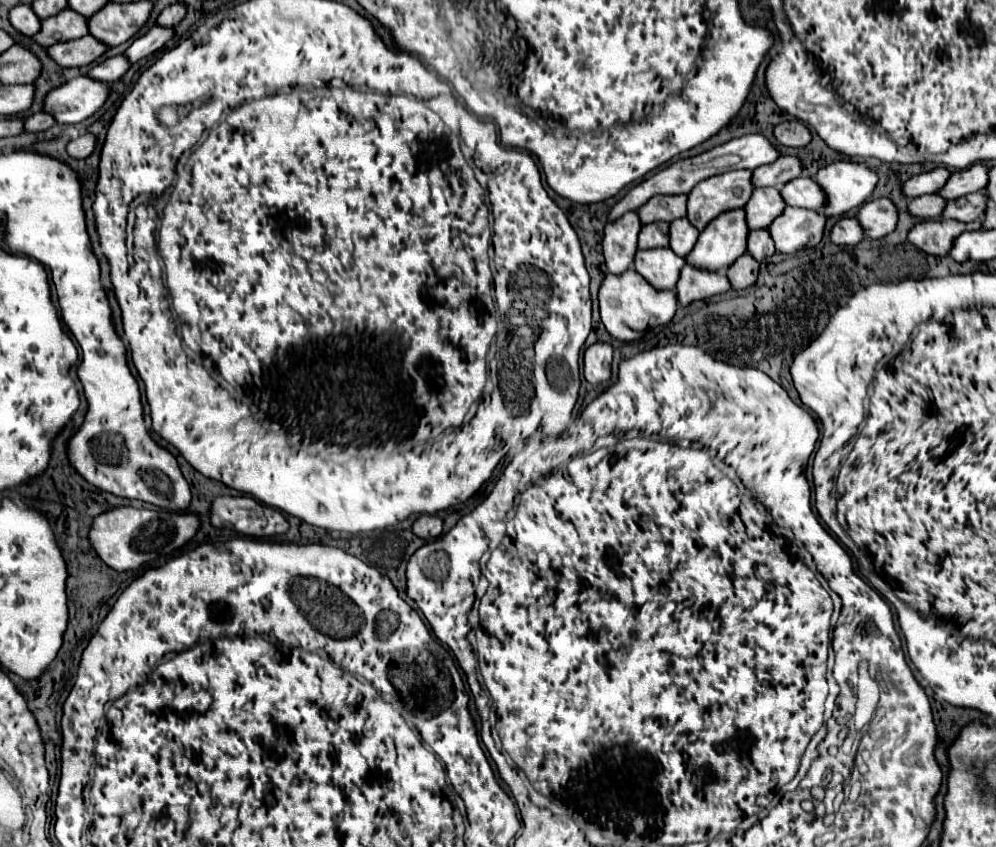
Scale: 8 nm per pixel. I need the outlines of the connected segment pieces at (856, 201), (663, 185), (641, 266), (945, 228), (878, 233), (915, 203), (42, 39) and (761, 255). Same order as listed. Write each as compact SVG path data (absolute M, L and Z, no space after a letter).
M838 161L816 173L816 183L826 195L822 215L836 217L860 207L874 191L878 177L864 163Z
M744 135L738 139L732 139L724 145L718 145L710 151L704 151L696 157L688 157L688 159L680 159L672 165L668 165L666 169L658 171L656 175L644 179L640 185L636 185L634 189L630 189L624 199L620 199L608 213L608 221L616 221L618 217L622 217L628 211L636 211L638 207L642 207L650 197L654 195L688 195L692 191L694 185L698 185L702 179L708 179L712 175L720 175L726 171L734 171L734 169L756 169L760 165L766 165L770 161L774 161L778 157L778 151L770 145L770 141L762 135Z
M646 249L636 253L636 271L658 291L672 291L678 283L680 271L686 261L674 255L670 249Z
M946 219L920 221L910 229L908 241L928 255L942 257L950 251L952 241L958 237L958 233L972 231L972 229L980 229L980 221L974 221L974 223L960 223L952 219L950 221Z
M890 199L866 201L858 209L856 219L864 229L864 237L880 239L896 229L896 207Z
M922 195L918 199L908 201L908 213L912 217L920 217L920 219L938 219L944 205L946 205L946 201L938 195Z
M62 9L62 13L44 19L40 31L32 39L42 47L50 47L60 41L80 39L86 33L86 17L74 13L72 9Z
M750 231L746 251L756 257L756 261L764 261L774 255L774 241L770 239L768 231Z

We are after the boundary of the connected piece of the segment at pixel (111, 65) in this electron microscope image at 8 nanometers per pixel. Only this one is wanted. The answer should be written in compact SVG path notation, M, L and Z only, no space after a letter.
M118 55L118 57L110 57L104 63L92 67L88 71L88 75L90 75L90 79L102 81L102 83L114 83L128 71L128 67L130 67L128 59L124 55Z

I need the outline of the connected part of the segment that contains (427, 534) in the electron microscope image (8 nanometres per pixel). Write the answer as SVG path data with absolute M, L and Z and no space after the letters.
M420 515L412 525L412 533L420 539L436 539L442 533L442 521L432 515Z

